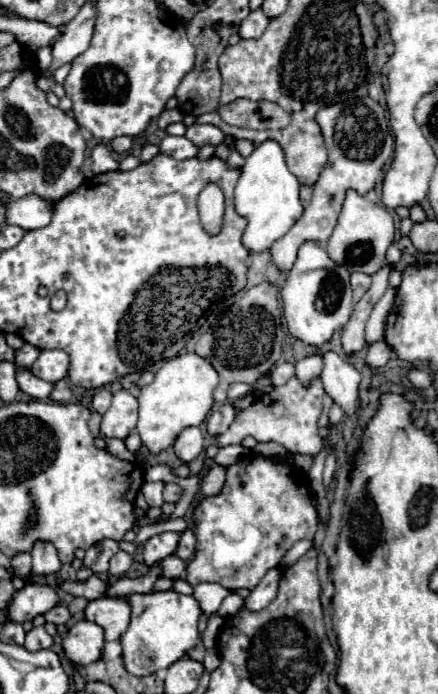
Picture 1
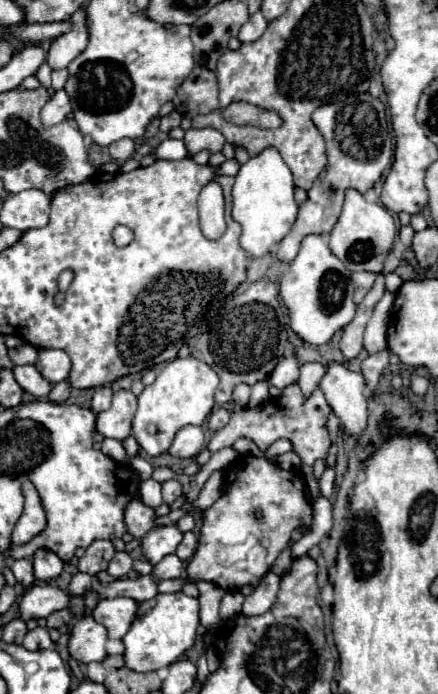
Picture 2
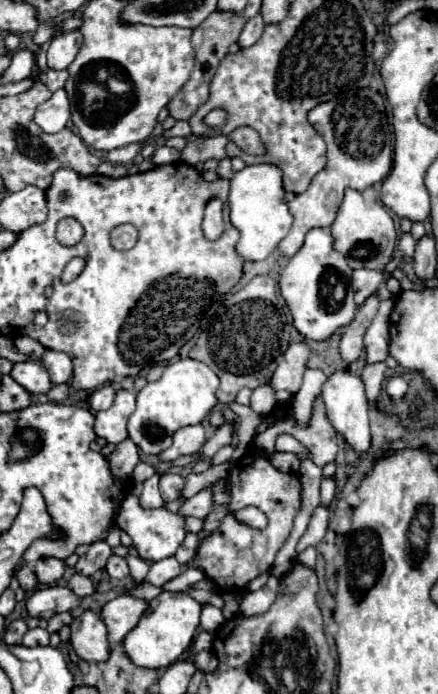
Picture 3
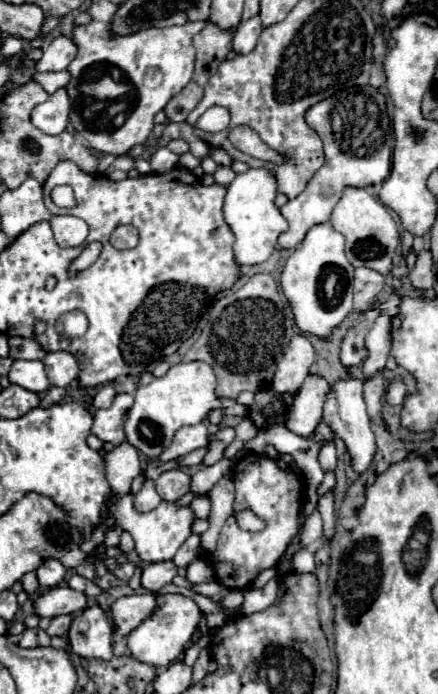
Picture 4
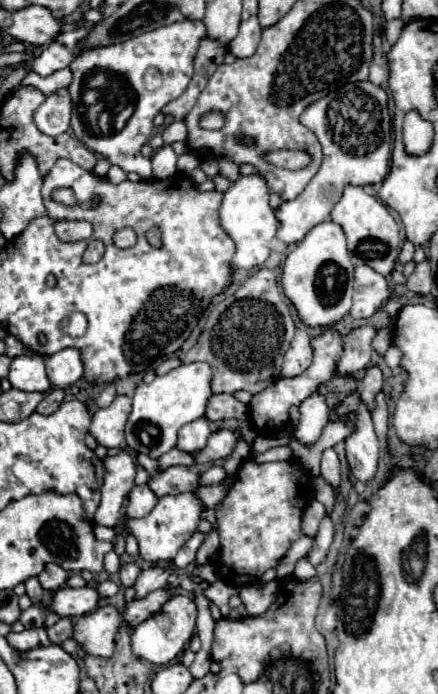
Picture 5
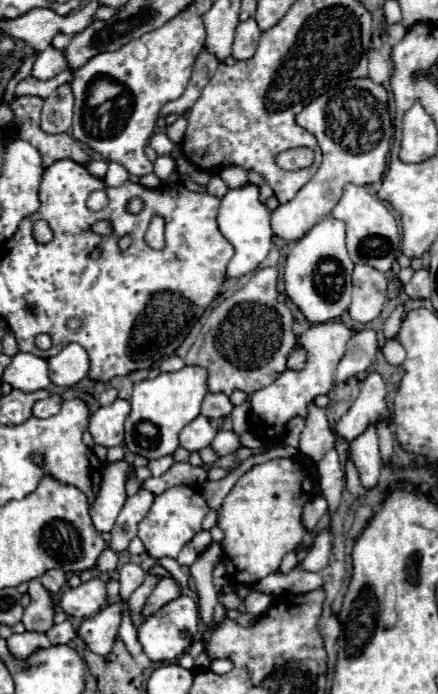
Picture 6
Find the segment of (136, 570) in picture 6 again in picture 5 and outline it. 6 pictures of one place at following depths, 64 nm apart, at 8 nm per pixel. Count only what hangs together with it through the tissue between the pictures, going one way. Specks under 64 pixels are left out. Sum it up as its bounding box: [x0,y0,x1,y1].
[120,562,140,586]

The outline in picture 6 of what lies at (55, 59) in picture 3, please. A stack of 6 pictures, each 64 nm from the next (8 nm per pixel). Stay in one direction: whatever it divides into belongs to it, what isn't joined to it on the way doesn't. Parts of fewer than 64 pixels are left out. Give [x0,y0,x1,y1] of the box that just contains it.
[32,46,68,80]

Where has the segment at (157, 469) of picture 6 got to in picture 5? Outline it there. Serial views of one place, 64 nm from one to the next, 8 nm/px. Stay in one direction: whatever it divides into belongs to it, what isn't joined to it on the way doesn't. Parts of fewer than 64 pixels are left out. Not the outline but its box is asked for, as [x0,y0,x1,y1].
[160,448,198,468]

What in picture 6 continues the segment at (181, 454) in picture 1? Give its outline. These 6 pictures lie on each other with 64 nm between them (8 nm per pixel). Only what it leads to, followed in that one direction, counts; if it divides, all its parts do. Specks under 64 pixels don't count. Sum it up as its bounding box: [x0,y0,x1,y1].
[180,416,216,452]

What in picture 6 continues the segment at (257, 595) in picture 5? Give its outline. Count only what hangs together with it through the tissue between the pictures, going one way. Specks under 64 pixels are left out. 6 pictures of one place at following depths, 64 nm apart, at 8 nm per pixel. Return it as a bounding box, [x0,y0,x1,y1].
[244,588,274,616]

